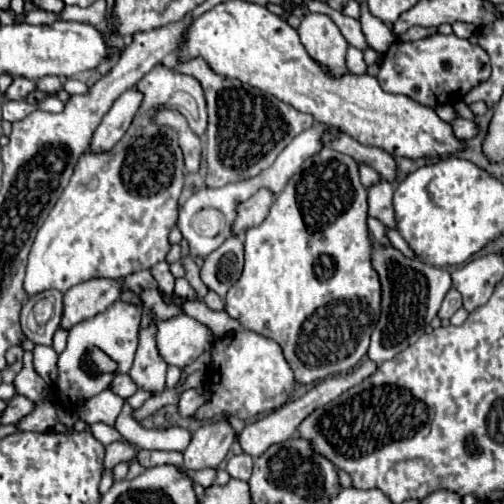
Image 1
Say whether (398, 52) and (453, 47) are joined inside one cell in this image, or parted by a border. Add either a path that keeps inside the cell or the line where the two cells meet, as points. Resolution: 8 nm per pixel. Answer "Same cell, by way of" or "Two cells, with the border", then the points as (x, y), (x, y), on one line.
Same cell, by way of (407, 49), (431, 57)

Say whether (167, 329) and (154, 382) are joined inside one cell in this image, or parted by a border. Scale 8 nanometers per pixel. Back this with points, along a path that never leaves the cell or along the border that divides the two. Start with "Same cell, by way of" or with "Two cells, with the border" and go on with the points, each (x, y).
Two cells, with the border (151, 321), (155, 321), (157, 326), (155, 341), (158, 347), (158, 354), (167, 364), (167, 367)

